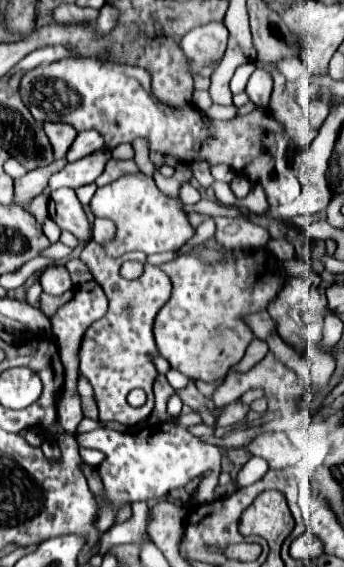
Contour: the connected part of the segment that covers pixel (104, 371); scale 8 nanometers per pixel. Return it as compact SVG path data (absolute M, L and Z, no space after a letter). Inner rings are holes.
M90 241L84 245L80 253L82 263L86 263L88 271L92 273L94 281L104 289L108 297L108 311L102 319L98 319L82 339L82 345L78 349L80 359L80 375L84 375L96 395L98 409L102 411L102 421L118 421L120 425L132 427L144 419L150 417L154 409L154 381L156 381L156 367L152 359L160 355L156 341L154 341L154 319L158 311L164 307L164 303L170 299L172 283L168 275L156 267L150 265L146 255L140 251L124 253L122 257L110 257L104 247L96 241ZM128 259L138 259L144 263L144 275L136 281L128 281L120 277L120 265ZM132 389L144 389L148 393L148 403L144 407L130 407L126 403L126 395Z

